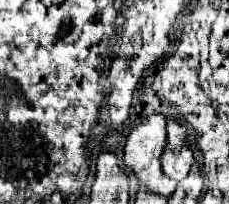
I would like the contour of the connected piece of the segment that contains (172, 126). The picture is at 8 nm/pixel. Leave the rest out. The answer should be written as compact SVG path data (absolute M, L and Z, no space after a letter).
M167 118L167 146L163 148L161 156L163 172L167 172L171 180L181 182L189 174L191 164L193 154L185 126L175 118Z

